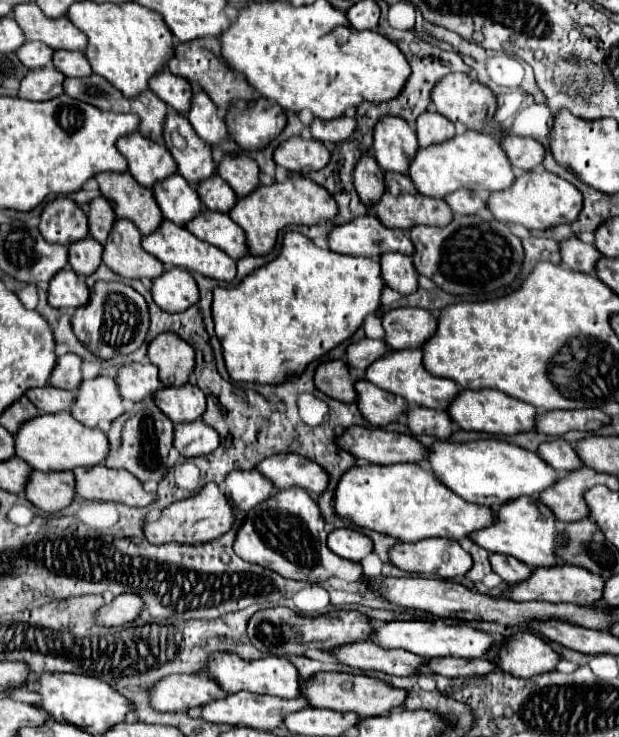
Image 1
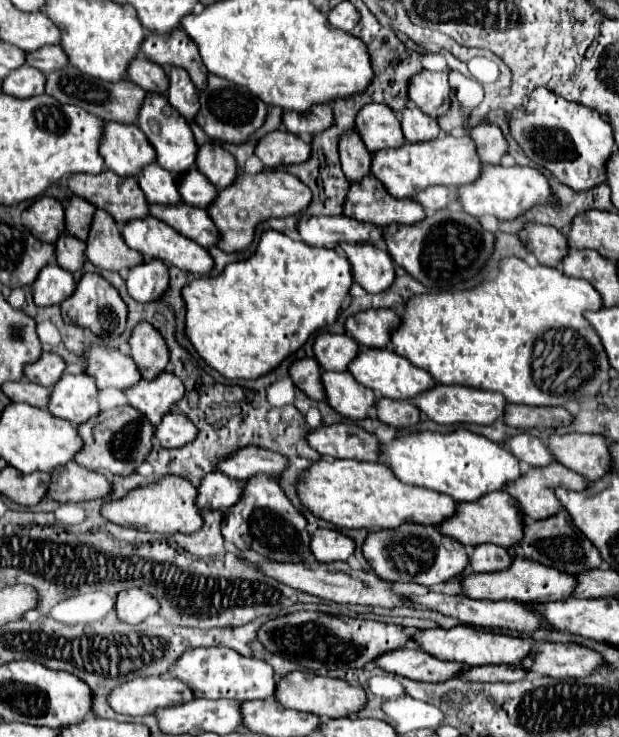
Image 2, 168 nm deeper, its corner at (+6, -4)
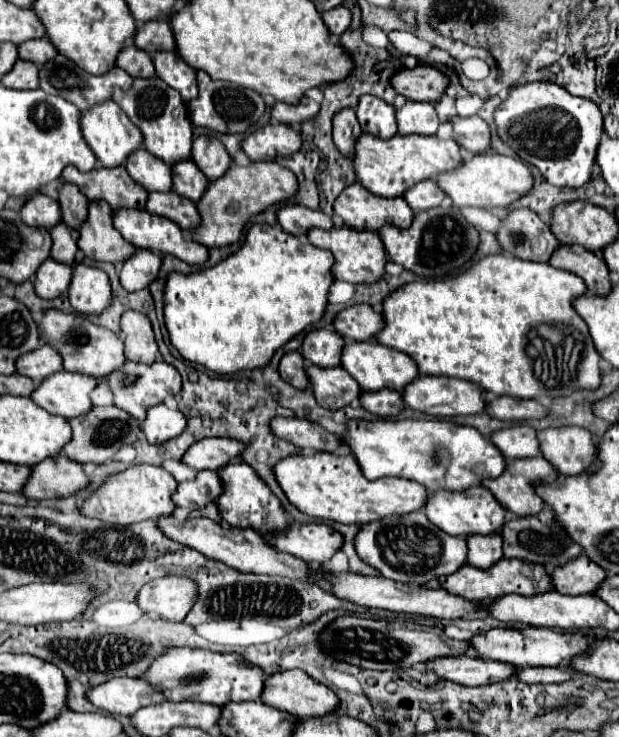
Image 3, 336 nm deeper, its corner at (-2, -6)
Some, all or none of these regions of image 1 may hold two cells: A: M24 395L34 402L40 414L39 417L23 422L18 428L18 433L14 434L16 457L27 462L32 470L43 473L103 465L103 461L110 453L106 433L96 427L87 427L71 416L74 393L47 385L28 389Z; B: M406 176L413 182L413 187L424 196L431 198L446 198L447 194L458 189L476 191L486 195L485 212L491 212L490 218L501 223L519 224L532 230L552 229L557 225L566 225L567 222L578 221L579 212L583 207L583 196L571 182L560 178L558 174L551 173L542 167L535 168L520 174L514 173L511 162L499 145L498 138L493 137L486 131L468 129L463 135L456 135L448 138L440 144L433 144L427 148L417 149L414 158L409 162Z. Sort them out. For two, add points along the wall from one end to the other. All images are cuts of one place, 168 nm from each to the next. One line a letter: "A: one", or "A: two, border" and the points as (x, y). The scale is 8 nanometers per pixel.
A: two, border (69, 411), (54, 413), (40, 412)
B: two, border (517, 174), (506, 188), (493, 190), (485, 194)

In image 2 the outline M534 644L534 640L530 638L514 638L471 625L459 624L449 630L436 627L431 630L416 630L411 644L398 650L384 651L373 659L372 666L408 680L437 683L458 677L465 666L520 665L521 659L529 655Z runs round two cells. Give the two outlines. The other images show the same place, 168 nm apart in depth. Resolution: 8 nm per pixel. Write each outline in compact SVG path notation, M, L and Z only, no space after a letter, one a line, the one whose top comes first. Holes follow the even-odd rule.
M459 624L449 630L440 627L431 630L416 630L412 635L411 644L439 660L459 662L464 666L485 666L520 665L521 659L529 655L535 642L530 638L514 638L507 634L493 632L490 629L478 629L471 625Z
M414 644L384 651L373 659L372 666L408 680L437 683L458 677L464 669L459 662L443 661L423 652Z

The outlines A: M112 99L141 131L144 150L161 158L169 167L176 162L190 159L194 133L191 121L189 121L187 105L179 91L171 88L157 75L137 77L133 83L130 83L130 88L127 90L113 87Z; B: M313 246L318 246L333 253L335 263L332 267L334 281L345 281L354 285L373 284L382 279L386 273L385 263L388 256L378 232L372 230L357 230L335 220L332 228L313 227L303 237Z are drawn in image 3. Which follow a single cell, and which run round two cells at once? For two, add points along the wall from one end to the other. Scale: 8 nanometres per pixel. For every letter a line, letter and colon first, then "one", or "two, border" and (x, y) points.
A: one
B: one

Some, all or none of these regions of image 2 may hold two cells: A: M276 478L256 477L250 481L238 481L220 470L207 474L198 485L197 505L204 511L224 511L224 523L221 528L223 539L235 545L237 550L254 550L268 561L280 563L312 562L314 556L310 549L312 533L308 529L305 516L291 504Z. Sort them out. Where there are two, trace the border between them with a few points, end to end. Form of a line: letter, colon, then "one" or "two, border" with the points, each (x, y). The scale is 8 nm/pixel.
A: two, border (244, 483), (243, 495), (240, 499), (230, 508), (223, 510)

